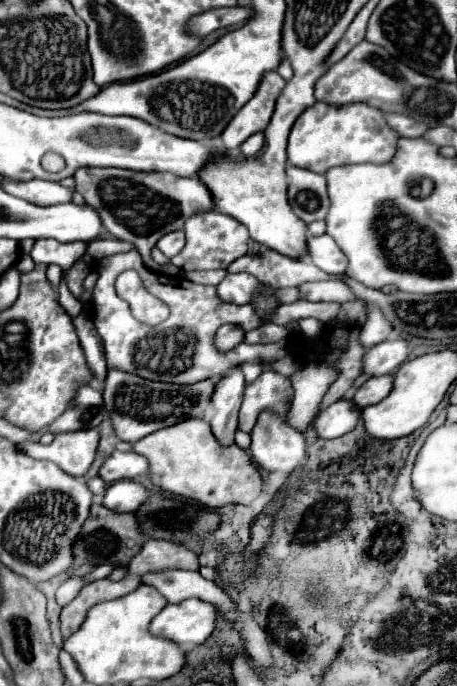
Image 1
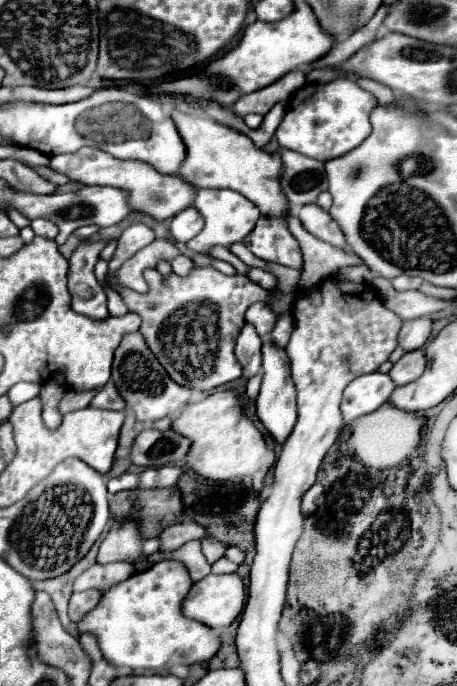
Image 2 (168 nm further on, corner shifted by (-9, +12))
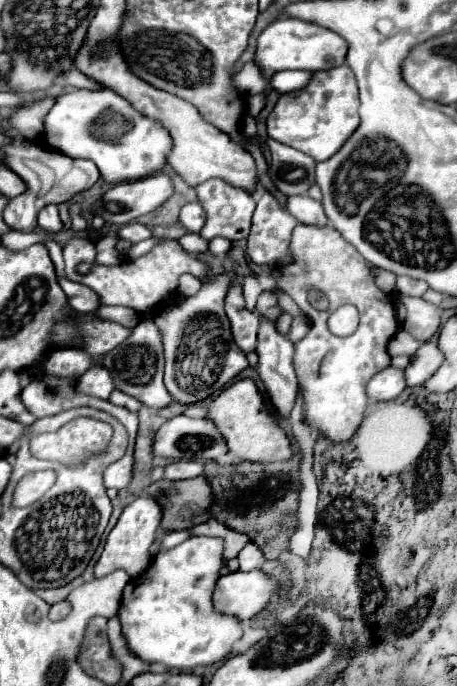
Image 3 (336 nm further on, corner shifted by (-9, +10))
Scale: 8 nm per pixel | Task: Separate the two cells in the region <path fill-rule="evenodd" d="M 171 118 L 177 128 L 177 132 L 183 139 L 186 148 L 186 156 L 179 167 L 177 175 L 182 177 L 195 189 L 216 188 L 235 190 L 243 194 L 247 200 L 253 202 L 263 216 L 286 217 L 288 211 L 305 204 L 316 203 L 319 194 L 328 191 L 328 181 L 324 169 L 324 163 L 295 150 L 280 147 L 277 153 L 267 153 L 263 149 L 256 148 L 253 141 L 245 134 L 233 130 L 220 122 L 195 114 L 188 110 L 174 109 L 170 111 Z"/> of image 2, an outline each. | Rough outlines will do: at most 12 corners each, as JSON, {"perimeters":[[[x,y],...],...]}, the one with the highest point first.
{"perimeters":[[[182,109],[177,173],[195,189],[235,190],[263,216],[292,209],[278,153]],[[280,147],[281,188],[291,209],[328,191],[324,163]]]}

